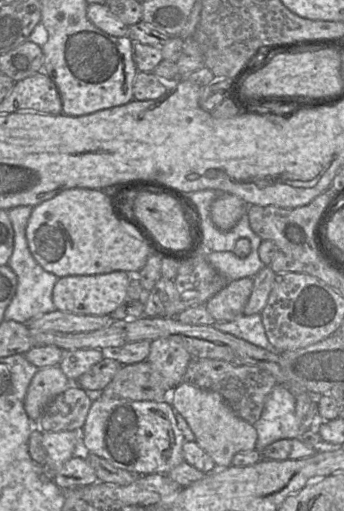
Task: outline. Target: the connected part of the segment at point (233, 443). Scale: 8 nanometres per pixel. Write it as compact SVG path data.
M182 381L169 394L169 402L184 417L195 442L213 459L216 469L229 467L235 454L255 449L255 427L236 415L218 392Z

